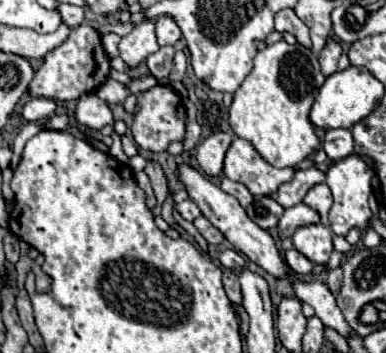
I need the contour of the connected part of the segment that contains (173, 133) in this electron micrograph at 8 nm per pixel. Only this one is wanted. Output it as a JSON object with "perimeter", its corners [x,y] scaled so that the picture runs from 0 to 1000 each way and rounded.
{"perimeter":[[[407,238],[376,261],[360,261],[355,295],[360,295],[360,323],[350,323],[350,334],[345,334],[339,380],[360,419],[391,425],[391,431],[422,431],[422,425],[433,425],[433,414],[443,402],[479,391],[484,323],[479,323],[479,300],[469,295],[469,278],[459,261],[448,261],[433,244]]]}

